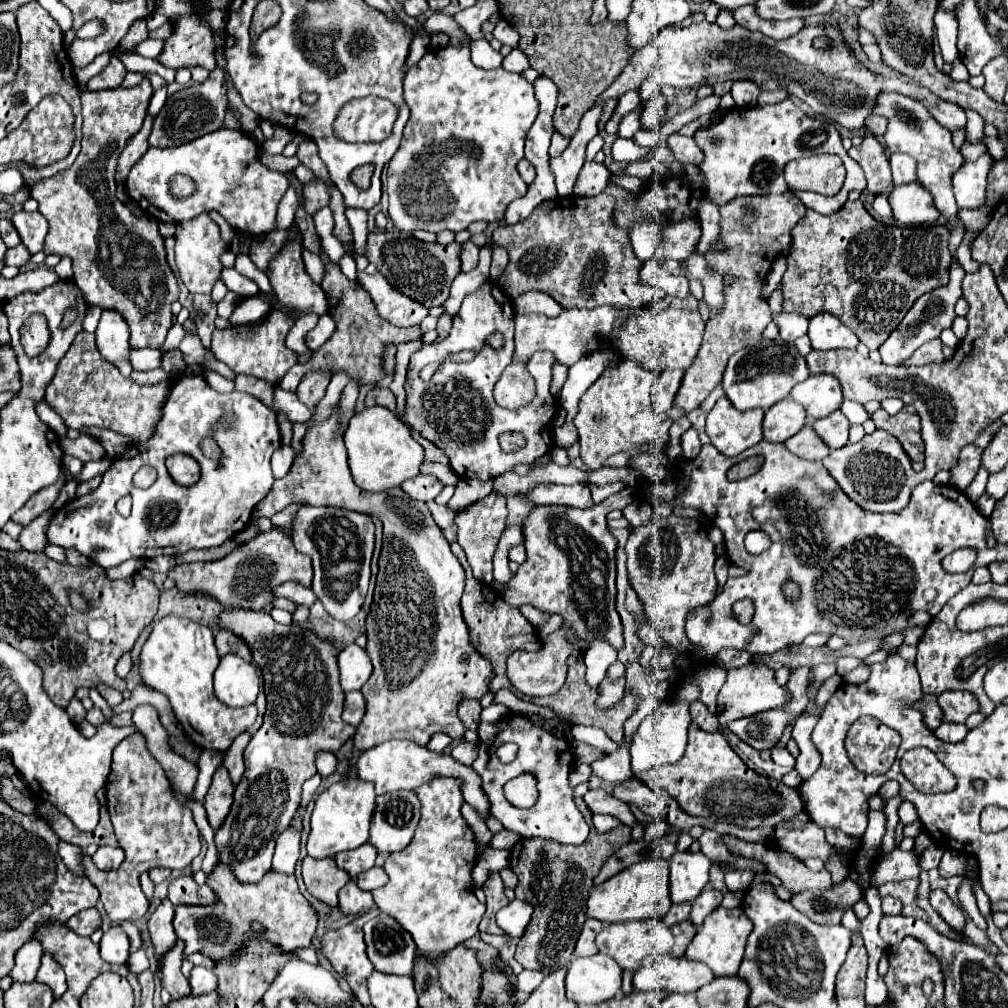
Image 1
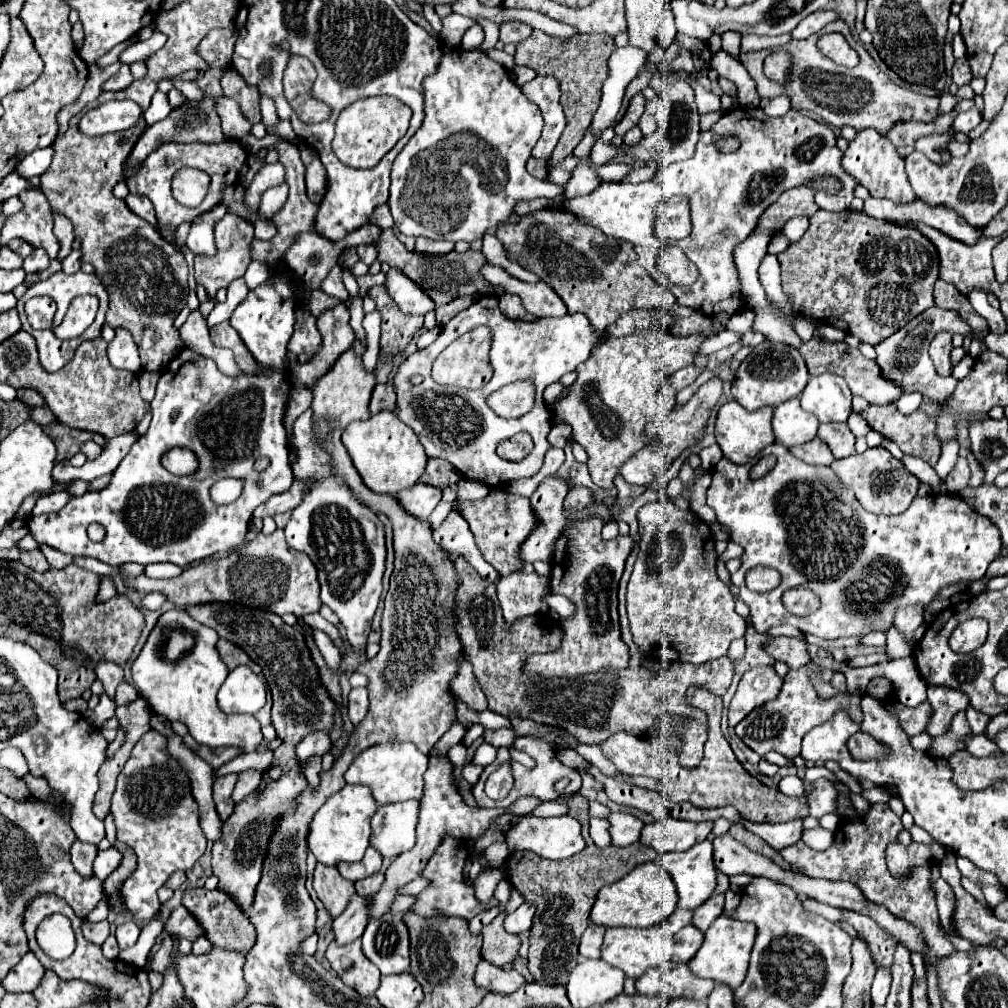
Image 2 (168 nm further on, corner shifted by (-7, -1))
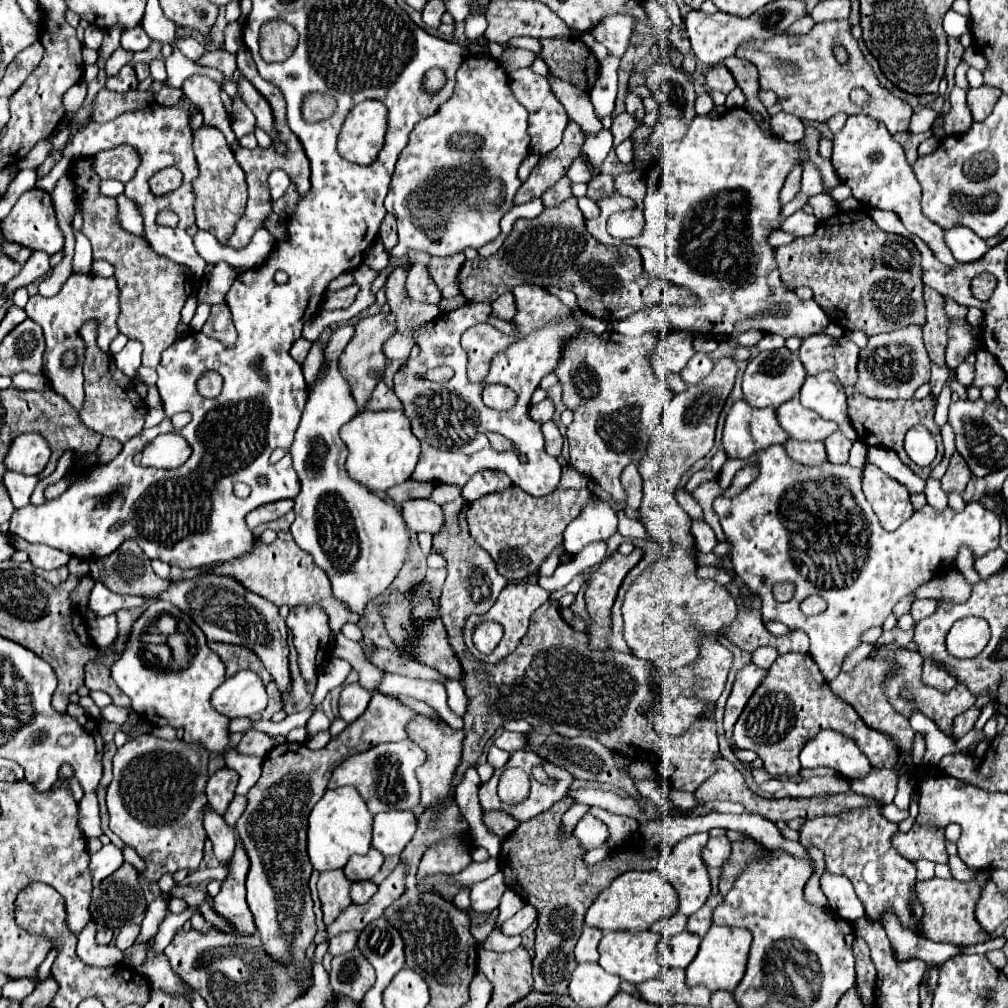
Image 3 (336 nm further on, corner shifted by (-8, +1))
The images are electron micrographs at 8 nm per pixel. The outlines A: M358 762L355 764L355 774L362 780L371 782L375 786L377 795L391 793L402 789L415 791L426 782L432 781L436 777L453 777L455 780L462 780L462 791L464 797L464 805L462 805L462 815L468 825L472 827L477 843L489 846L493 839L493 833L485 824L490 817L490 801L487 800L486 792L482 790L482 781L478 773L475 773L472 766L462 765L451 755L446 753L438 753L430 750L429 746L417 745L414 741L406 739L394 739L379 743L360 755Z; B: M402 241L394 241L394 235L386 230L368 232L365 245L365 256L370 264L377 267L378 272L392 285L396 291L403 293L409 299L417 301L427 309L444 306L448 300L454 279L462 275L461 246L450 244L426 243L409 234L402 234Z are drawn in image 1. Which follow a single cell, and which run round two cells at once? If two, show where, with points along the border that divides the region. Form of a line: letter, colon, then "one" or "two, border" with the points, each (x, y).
A: two, border (465, 802), (475, 810), (484, 823)
B: one

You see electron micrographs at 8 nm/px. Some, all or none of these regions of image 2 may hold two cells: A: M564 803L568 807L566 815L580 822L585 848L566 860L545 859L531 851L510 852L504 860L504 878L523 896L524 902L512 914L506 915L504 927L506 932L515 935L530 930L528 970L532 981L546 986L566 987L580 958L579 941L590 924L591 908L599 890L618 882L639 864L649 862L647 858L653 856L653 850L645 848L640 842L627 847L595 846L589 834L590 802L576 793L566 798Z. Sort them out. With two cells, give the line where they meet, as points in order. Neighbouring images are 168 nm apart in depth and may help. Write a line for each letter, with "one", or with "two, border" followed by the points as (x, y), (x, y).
A: two, border (524, 901), (527, 900), (535, 907), (530, 929)

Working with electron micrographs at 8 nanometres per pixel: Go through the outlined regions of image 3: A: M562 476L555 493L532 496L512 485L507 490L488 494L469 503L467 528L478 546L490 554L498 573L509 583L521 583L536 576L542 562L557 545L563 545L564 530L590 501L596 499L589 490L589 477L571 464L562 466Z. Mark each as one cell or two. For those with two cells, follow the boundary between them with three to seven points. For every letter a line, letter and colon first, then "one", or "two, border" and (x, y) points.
A: two, border (587, 488), (571, 488), (556, 490)

